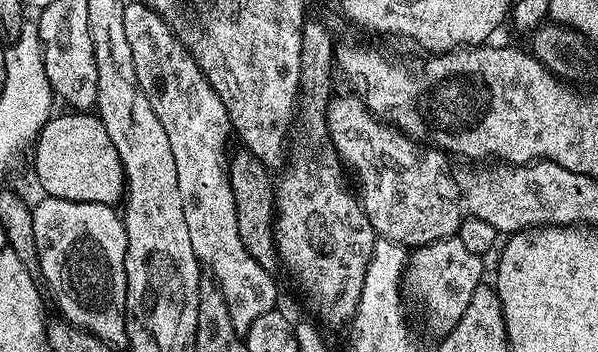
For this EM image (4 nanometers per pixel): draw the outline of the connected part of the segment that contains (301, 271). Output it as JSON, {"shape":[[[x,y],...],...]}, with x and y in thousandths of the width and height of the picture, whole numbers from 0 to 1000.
{"shape":[[[515,48],[505,74],[505,148],[502,151],[502,301],[495,315],[495,381],[482,460],[470,489],[472,511],[462,520],[462,608],[458,614],[458,699],[465,705],[470,756],[485,767],[492,804],[512,835],[518,872],[552,929],[577,932],[599,886],[602,832],[609,821],[609,776],[615,776],[615,741],[625,705],[625,642],[615,628],[604,574],[585,557],[572,511],[574,466],[559,426],[545,369],[542,298],[555,278],[552,196],[559,190],[562,111],[552,102],[538,54]]]}

